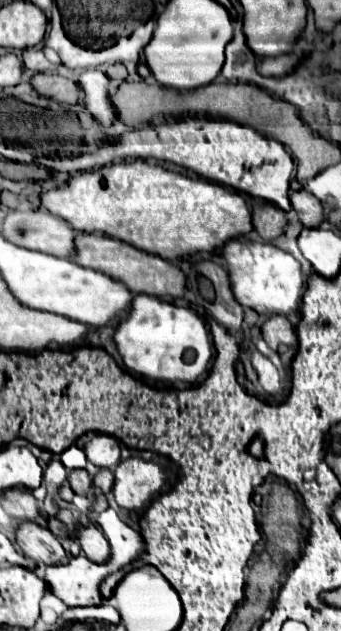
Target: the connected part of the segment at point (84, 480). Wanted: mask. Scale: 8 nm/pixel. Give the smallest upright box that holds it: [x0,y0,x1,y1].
[67,469,91,495]

